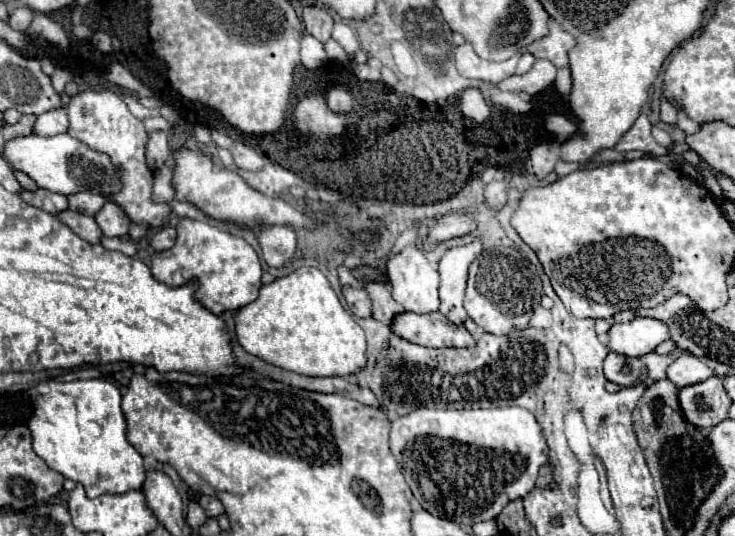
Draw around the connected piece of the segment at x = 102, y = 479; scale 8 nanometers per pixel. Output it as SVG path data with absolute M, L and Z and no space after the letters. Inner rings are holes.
M44 381L28 389L28 395L34 401L32 447L50 469L82 483L88 497L142 489L146 479L144 459L126 437L126 417L120 407L122 393L112 381Z

